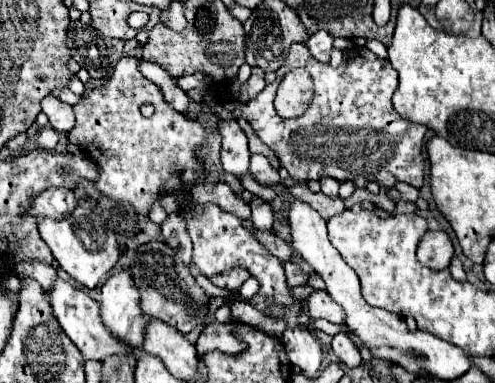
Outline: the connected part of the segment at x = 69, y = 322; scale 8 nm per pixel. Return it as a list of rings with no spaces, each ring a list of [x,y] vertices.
[[[57,277],[53,281],[53,289],[45,291],[49,297],[49,305],[53,311],[53,317],[61,325],[61,329],[69,335],[69,339],[77,345],[77,349],[83,353],[85,359],[97,359],[103,361],[109,355],[123,355],[127,353],[127,347],[121,341],[115,341],[115,337],[103,327],[101,315],[99,315],[99,303],[87,295],[85,289],[73,287],[63,277]]]

